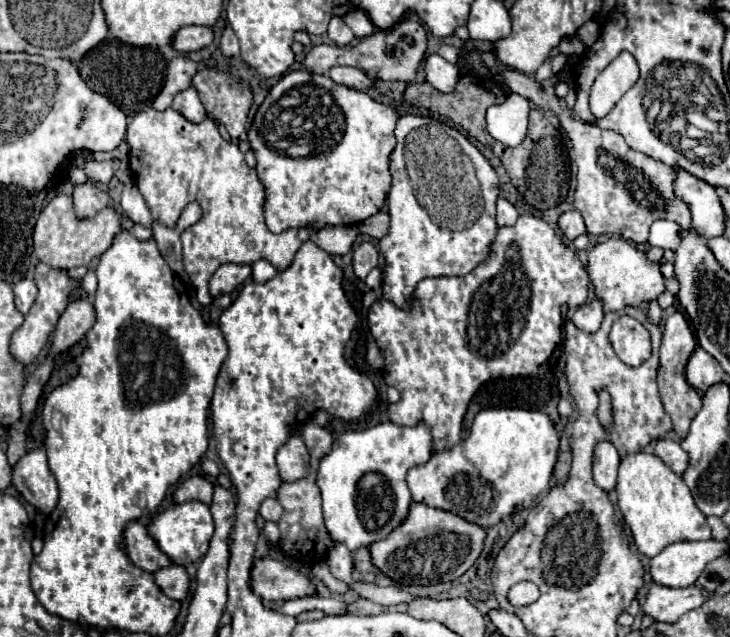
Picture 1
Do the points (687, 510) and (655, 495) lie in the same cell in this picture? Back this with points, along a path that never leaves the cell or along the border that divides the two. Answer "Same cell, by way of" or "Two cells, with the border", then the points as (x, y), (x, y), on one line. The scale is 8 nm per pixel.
Same cell, by way of (675, 517), (655, 505)

